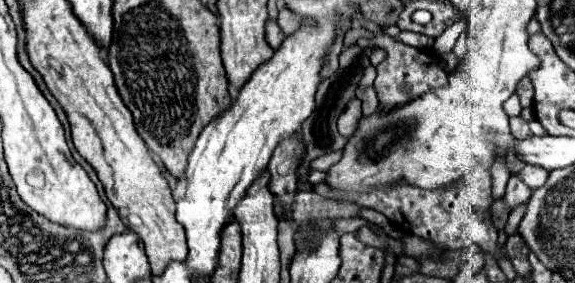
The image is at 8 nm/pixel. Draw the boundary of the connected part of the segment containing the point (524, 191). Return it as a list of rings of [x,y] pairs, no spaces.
[[[511,173],[503,197],[505,197],[509,209],[513,209],[515,205],[519,205],[519,203],[523,203],[523,201],[527,201],[531,197],[531,189],[521,181],[521,177],[517,173]]]

